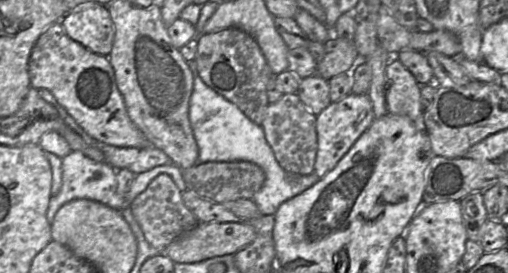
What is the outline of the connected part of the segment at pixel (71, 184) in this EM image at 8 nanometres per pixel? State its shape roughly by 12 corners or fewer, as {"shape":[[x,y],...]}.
{"shape":[[79,151],[61,160],[62,186],[50,198],[50,225],[61,206],[94,200],[118,211],[117,171]]}

